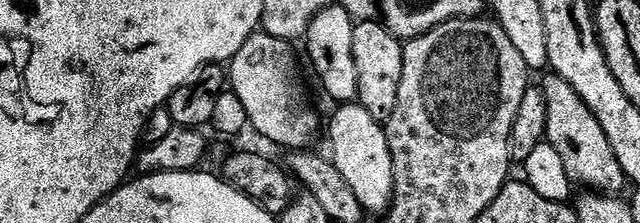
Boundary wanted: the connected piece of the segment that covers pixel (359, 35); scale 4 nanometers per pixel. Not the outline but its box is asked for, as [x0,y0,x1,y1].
[351,20,404,123]

